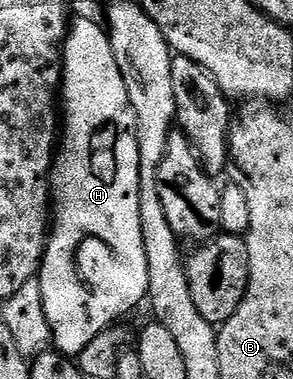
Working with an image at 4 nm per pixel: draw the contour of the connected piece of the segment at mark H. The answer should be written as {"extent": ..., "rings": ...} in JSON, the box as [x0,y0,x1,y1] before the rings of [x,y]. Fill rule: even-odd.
{"extent":[38,19,148,358],"rings":[[[73,19],[68,29],[68,39],[64,42],[64,79],[62,81],[62,135],[58,140],[58,151],[55,153],[52,162],[52,175],[50,177],[50,204],[54,209],[54,219],[50,224],[50,235],[48,237],[47,245],[44,249],[44,261],[40,264],[38,279],[41,284],[42,302],[45,303],[46,320],[49,323],[52,331],[51,343],[54,345],[55,351],[59,352],[61,356],[69,358],[79,357],[80,349],[82,347],[82,335],[80,336],[80,324],[88,324],[91,320],[112,320],[108,322],[120,322],[127,312],[135,310],[139,304],[145,303],[148,295],[148,271],[146,270],[146,246],[142,242],[142,218],[140,217],[140,159],[138,158],[138,142],[136,141],[136,115],[132,113],[132,103],[128,97],[126,90],[126,82],[122,78],[122,70],[118,70],[118,62],[114,58],[114,50],[108,41],[107,31],[99,23],[94,21],[86,21],[84,19]]]}

